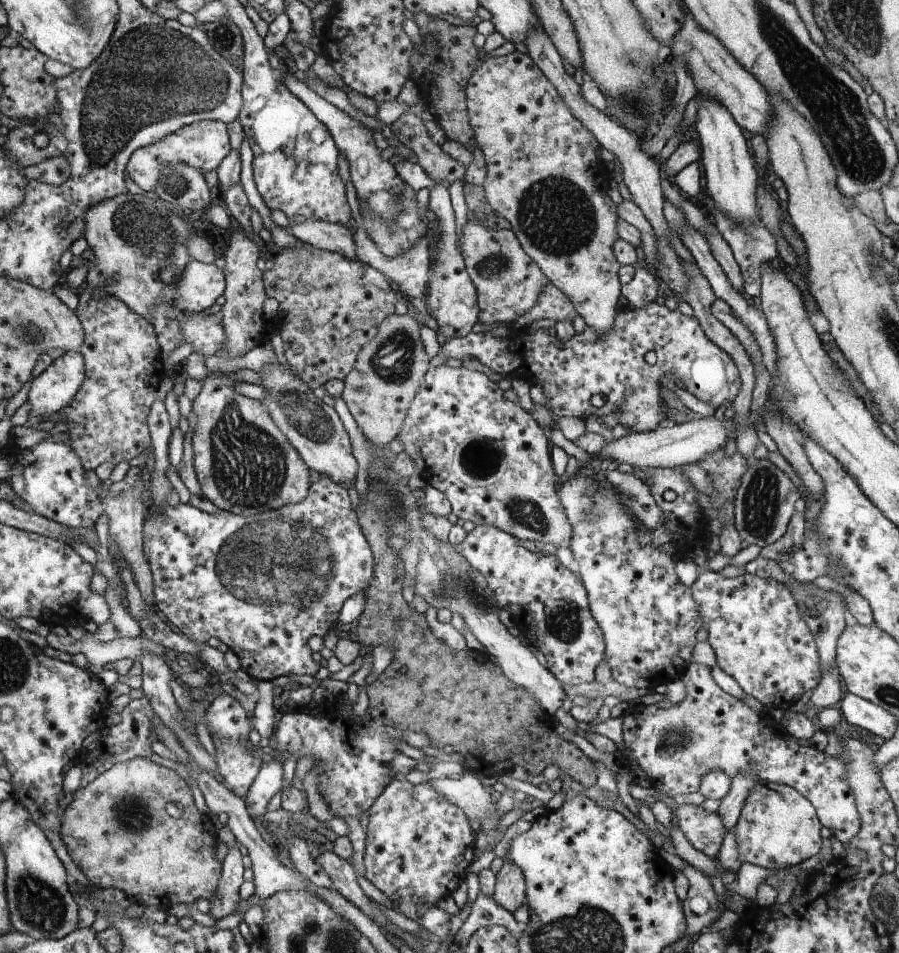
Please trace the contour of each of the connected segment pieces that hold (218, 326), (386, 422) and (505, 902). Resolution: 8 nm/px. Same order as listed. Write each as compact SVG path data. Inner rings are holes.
M194 314L182 318L182 334L184 344L192 345L192 352L205 358L220 355L226 342L226 334L222 329L221 318L216 314Z
M390 314L378 326L373 341L361 351L356 368L343 381L341 398L366 439L376 448L388 446L402 431L408 408L419 394L428 372L430 358L422 345L421 328L408 314Z
M504 861L504 866L498 870L496 887L491 896L498 906L510 914L526 903L525 876L514 862Z

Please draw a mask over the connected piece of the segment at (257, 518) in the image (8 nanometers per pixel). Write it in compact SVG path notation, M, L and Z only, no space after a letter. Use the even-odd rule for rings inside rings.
M320 474L319 480L310 484L309 494L299 504L286 504L278 510L268 510L268 512L258 512L250 516L239 516L233 513L221 511L216 514L202 512L192 506L192 504L178 504L176 508L168 505L164 512L150 509L143 526L143 553L149 563L151 574L153 575L154 602L160 613L170 621L180 632L194 643L208 643L212 637L222 641L222 648L231 650L240 661L240 668L244 670L252 679L260 682L271 682L273 679L285 675L312 675L320 676L324 669L322 665L312 658L312 650L306 642L306 638L319 636L325 638L326 632L330 630L332 624L336 624L340 608L350 598L356 596L358 592L365 592L372 580L372 560L373 550L368 546L369 542L358 524L358 518L350 506L350 498L346 492L344 484L334 482L330 476Z

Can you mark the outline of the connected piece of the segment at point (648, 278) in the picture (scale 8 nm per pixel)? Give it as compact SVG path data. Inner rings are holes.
M636 267L634 279L622 286L622 296L628 300L628 306L636 310L646 308L664 292L663 283L644 268Z

